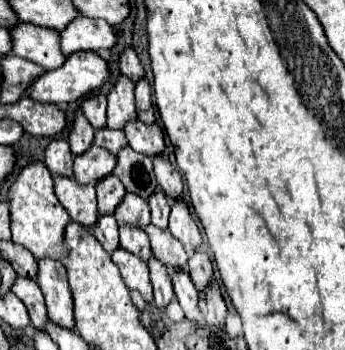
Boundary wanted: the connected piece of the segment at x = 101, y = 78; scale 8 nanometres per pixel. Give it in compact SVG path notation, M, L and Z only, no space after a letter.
M76 52L76 54L68 56L68 60L64 62L62 68L50 70L44 76L40 76L38 80L34 80L32 86L28 88L28 94L30 94L30 98L34 98L38 102L70 104L80 98L86 98L88 94L98 92L108 82L108 78L110 78L110 68L102 56L98 56L96 52Z

